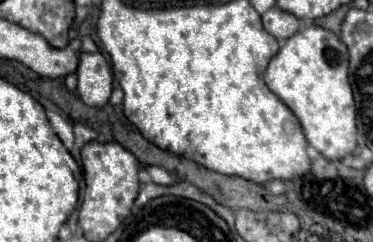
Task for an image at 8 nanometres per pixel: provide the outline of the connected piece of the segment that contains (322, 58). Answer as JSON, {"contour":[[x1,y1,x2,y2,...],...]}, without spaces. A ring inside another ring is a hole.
{"contour":[[310,25,292,35,268,63,264,83,288,105,300,121,306,141,328,161,340,161,356,149,356,109,348,81,348,49,332,31]]}

